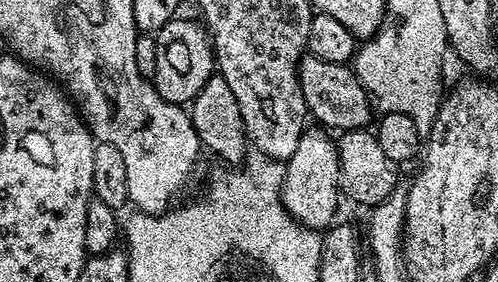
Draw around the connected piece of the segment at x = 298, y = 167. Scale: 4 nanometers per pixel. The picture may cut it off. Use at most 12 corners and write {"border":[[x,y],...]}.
{"border":[[304,129],[283,165],[283,206],[323,231],[336,220],[339,151]]}

